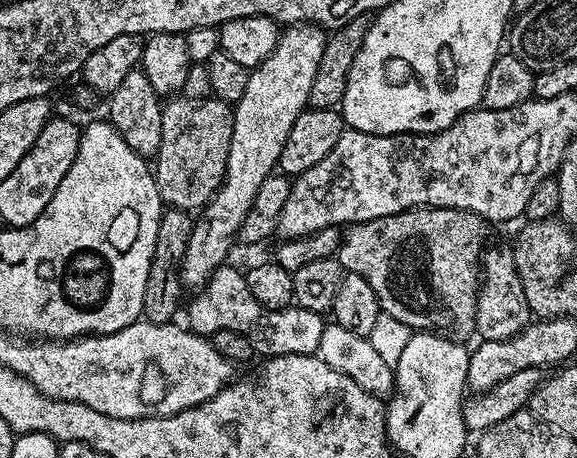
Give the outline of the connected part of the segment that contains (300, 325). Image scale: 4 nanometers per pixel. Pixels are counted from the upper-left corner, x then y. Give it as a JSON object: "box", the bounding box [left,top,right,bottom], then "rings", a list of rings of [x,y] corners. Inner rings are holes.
{"box":[189,264,327,358],"rings":[[[223,264],[210,273],[205,286],[190,302],[189,329],[194,333],[209,336],[216,332],[240,332],[248,336],[255,355],[275,358],[276,356],[317,355],[320,348],[320,336],[323,335],[327,319],[316,312],[308,312],[308,308],[300,308],[296,304],[285,306],[282,310],[268,310],[252,296],[246,283],[245,273],[231,264]]]}

